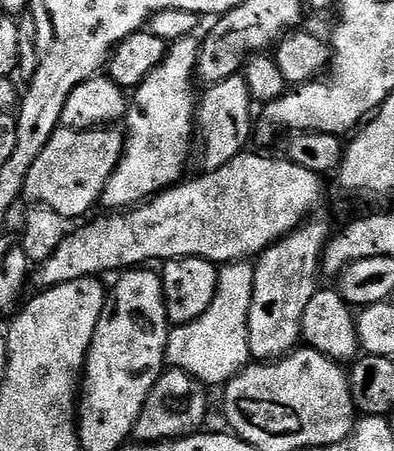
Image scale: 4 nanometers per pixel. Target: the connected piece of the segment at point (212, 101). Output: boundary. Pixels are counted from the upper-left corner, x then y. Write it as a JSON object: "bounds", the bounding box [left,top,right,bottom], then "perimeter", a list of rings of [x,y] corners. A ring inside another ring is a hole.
{"bounds":[196,73,255,171],"perimeter":[[[239,73],[219,83],[211,83],[205,90],[206,92],[201,92],[198,101],[196,151],[197,154],[198,151],[202,154],[203,168],[215,171],[228,165],[232,157],[247,150],[246,142],[252,139],[252,128],[255,126],[254,111],[250,108],[252,100],[245,74]]]}

